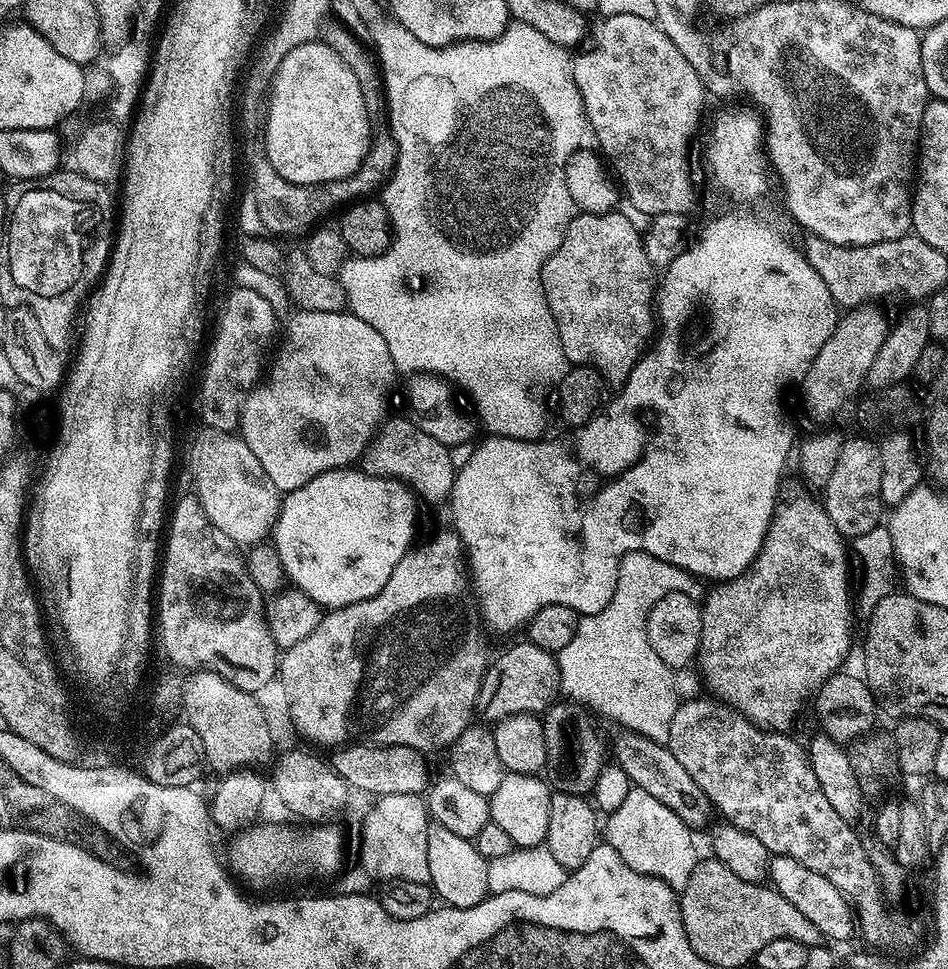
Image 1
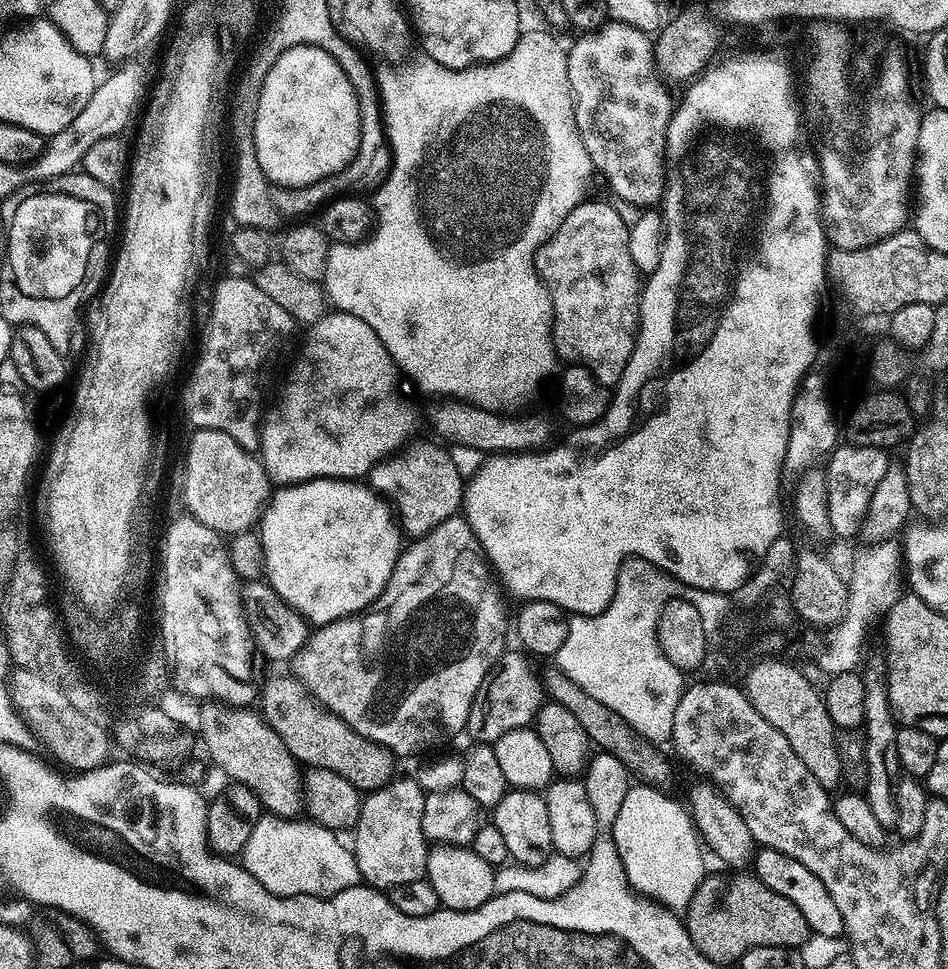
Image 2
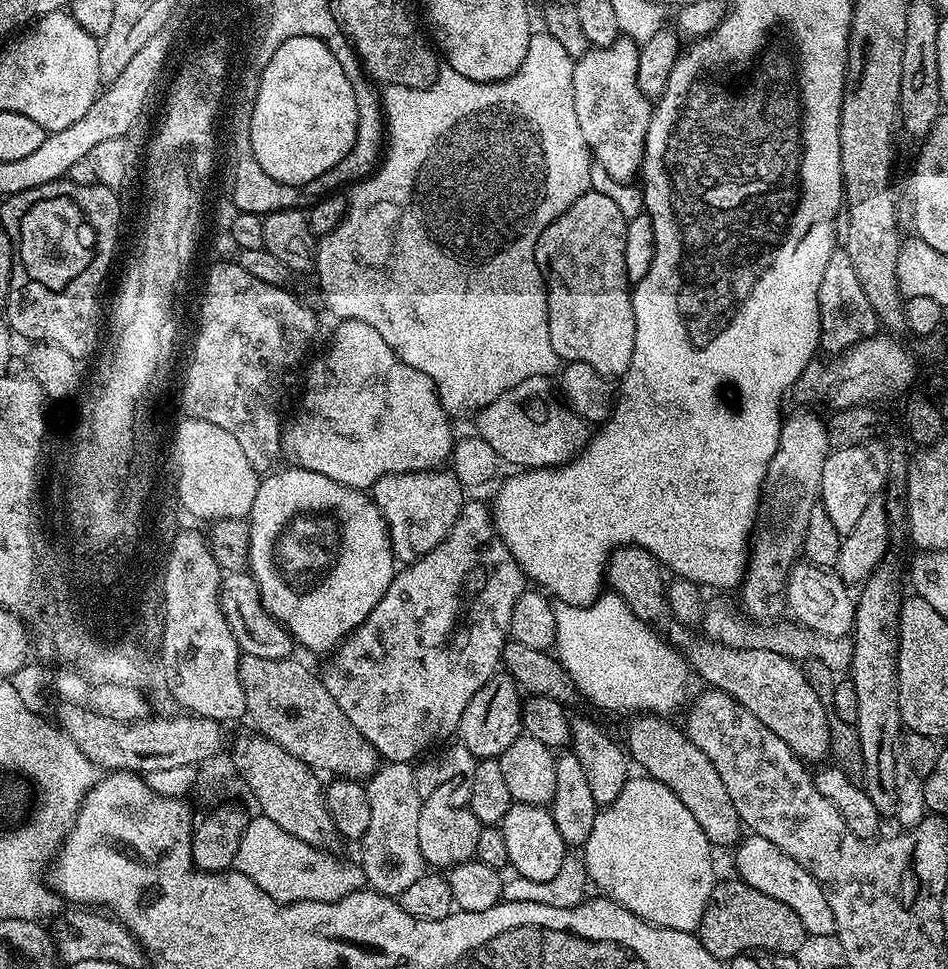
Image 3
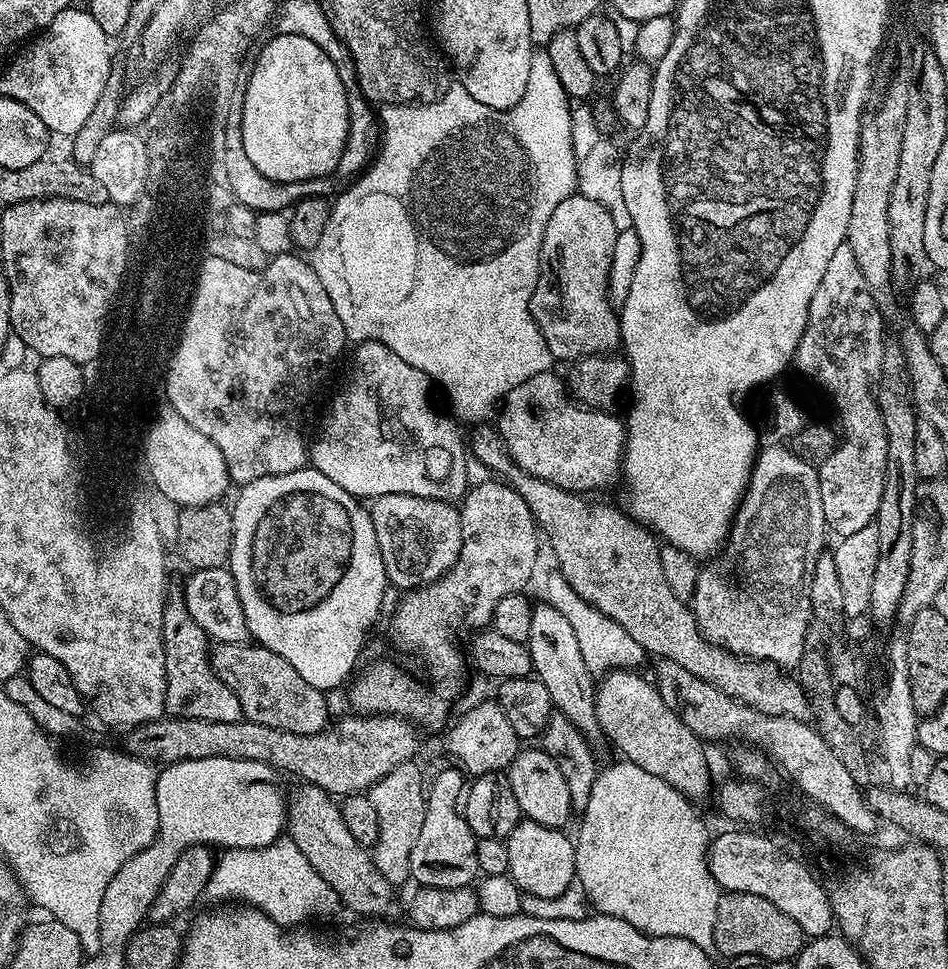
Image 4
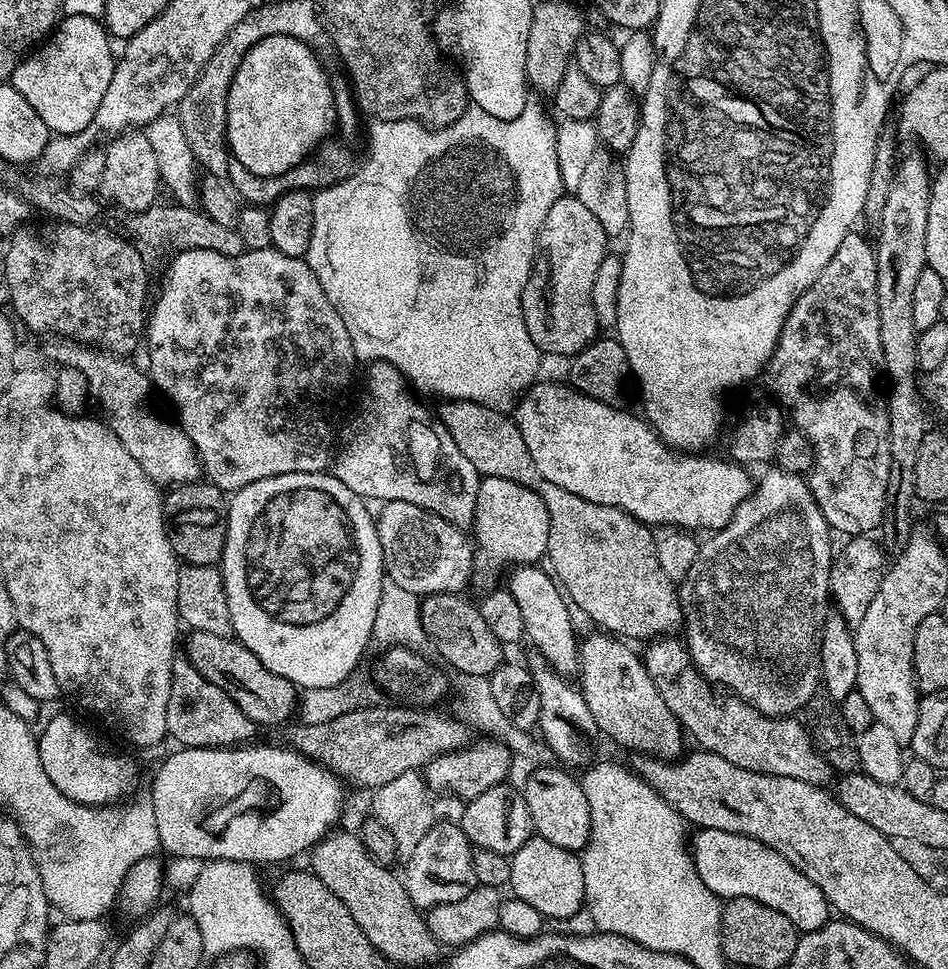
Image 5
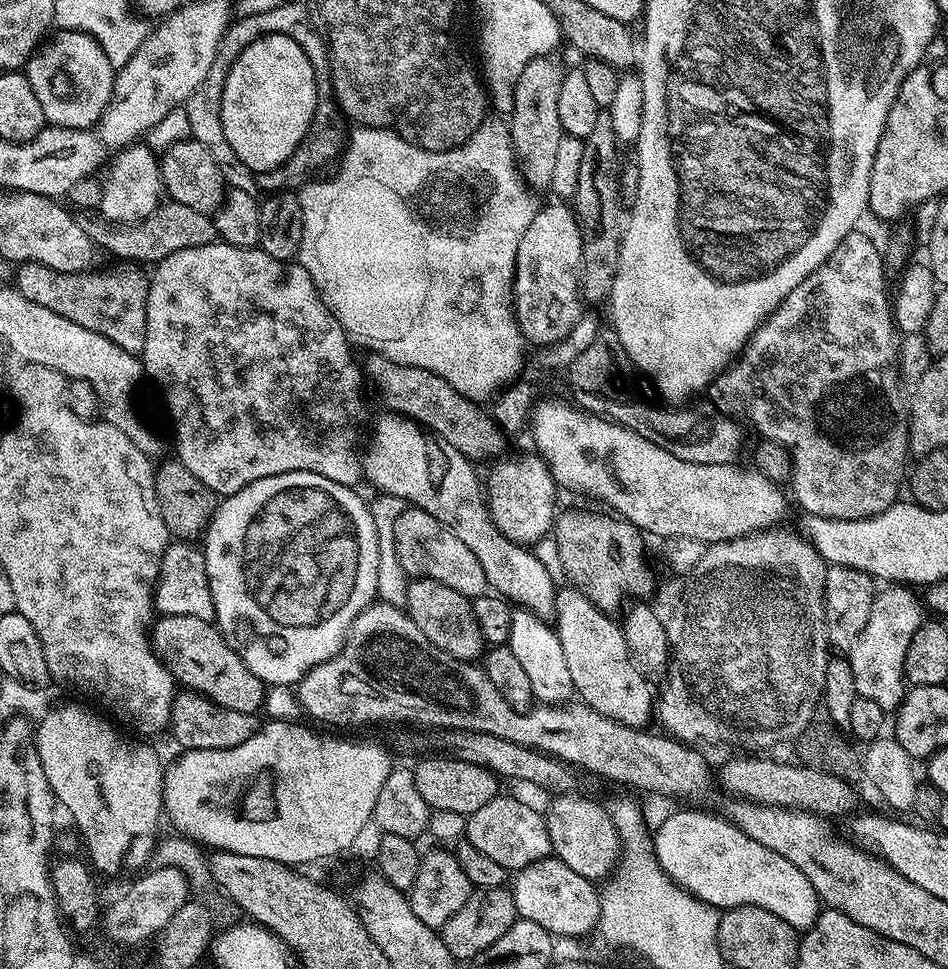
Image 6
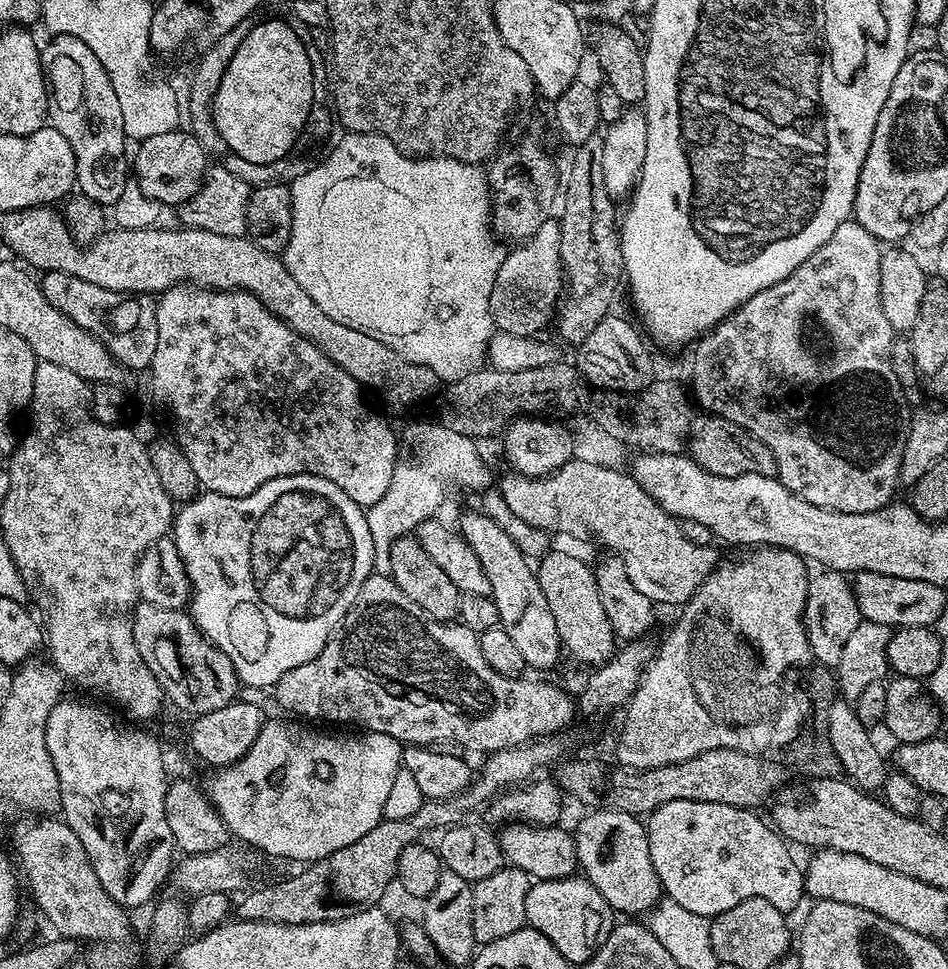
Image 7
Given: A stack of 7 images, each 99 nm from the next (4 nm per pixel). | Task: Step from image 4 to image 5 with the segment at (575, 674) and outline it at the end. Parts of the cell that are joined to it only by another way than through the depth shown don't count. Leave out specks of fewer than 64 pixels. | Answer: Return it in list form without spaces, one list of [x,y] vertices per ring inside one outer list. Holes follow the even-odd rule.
[[[536,564],[513,567],[507,573],[509,576],[506,587],[510,594],[514,594],[514,602],[518,602],[527,643],[530,642],[536,647],[533,649],[546,658],[546,662],[552,665],[555,672],[571,677],[580,663],[578,635],[576,636],[576,628],[572,625],[573,609],[560,585],[541,568]]]

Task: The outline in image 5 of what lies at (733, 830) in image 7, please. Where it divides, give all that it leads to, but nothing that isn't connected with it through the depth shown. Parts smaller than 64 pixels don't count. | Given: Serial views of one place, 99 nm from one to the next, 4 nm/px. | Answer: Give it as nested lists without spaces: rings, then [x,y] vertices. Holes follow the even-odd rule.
[[[702,828],[695,834],[697,836],[691,837],[690,840],[692,861],[702,878],[702,882],[706,882],[706,886],[710,886],[710,890],[715,896],[750,898],[762,902],[766,906],[786,914],[786,918],[790,918],[790,922],[794,922],[797,933],[800,934],[813,932],[828,923],[830,905],[828,899],[822,894],[822,890],[818,890],[818,886],[814,886],[814,882],[810,882],[810,878],[806,878],[806,874],[802,874],[794,865],[786,862],[786,858],[782,858],[782,854],[778,854],[773,848],[754,838],[742,834],[730,834],[726,830]]]

